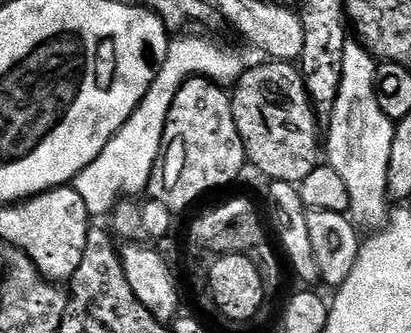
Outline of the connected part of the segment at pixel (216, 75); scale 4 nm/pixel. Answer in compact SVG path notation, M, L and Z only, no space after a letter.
M188 35L177 36L169 44L166 59L162 63L154 83L150 83L150 91L146 91L142 103L130 115L130 119L126 119L126 123L113 135L110 143L106 143L106 147L100 152L98 159L94 159L94 163L90 163L90 167L83 169L76 177L74 188L78 191L78 195L82 195L82 203L86 203L89 218L107 218L125 195L140 195L136 193L143 194L147 190L150 175L160 160L161 149L164 148L164 132L170 115L170 105L174 103L174 97L178 95L182 83L186 83L192 77L207 77L208 80L217 83L235 83L244 72L246 62L234 50L227 49L226 46L219 45L218 42L211 41L208 37L184 36Z

